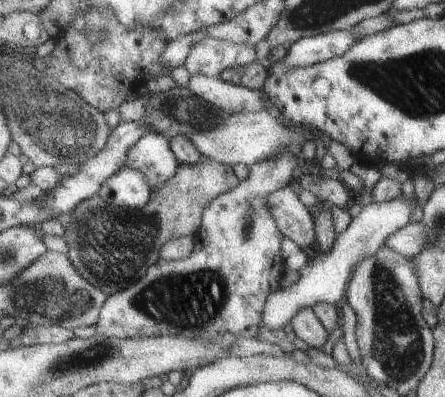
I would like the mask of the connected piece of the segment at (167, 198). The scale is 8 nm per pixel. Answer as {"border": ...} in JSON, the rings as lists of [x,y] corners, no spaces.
{"border":[[[204,156],[201,157],[199,163],[181,164],[177,174],[169,183],[165,183],[161,189],[153,191],[151,200],[143,209],[137,211],[134,209],[119,210],[96,194],[81,201],[70,214],[63,213],[59,217],[61,225],[71,218],[71,229],[70,226],[65,229],[64,236],[62,236],[68,247],[67,257],[71,259],[71,263],[75,265],[75,269],[79,270],[79,274],[84,279],[87,279],[89,283],[103,291],[108,297],[114,295],[145,277],[149,267],[160,261],[161,247],[167,241],[184,236],[194,239],[200,233],[202,217],[209,203],[228,193],[237,185],[240,185],[239,177],[235,175],[231,165]]]}

